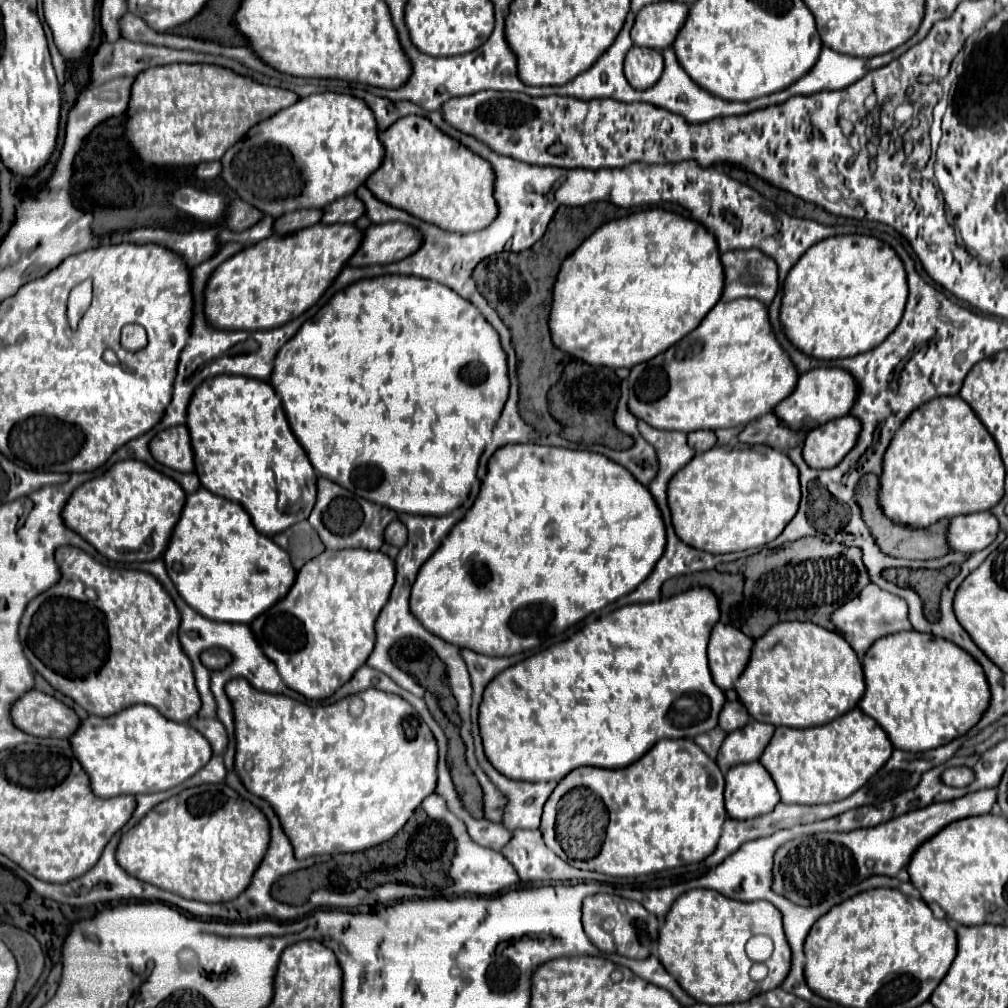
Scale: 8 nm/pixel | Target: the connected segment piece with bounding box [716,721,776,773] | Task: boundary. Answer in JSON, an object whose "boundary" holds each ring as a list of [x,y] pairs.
{"boundary":[[[748,721],[748,725],[744,725],[742,729],[728,733],[716,757],[716,763],[722,769],[722,773],[726,773],[734,765],[760,759],[760,751],[764,751],[768,739],[772,739],[774,729],[776,727],[768,723]]]}

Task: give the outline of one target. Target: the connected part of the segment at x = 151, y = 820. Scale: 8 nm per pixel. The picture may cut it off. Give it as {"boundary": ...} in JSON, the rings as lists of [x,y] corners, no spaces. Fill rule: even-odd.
{"boundary":[[[204,783],[154,805],[116,847],[118,865],[132,877],[180,897],[232,901],[248,883],[270,843],[266,817],[226,783]]]}

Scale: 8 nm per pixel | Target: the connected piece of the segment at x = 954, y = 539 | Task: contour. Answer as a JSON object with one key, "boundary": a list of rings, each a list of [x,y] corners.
{"boundary":[[[988,511],[958,515],[950,519],[946,543],[952,551],[976,553],[996,539],[998,529],[998,519]]]}

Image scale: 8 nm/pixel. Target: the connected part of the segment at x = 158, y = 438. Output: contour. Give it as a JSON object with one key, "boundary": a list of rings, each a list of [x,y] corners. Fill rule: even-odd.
{"boundary":[[[176,425],[158,431],[148,447],[158,463],[182,473],[194,471],[194,453],[186,425]]]}

